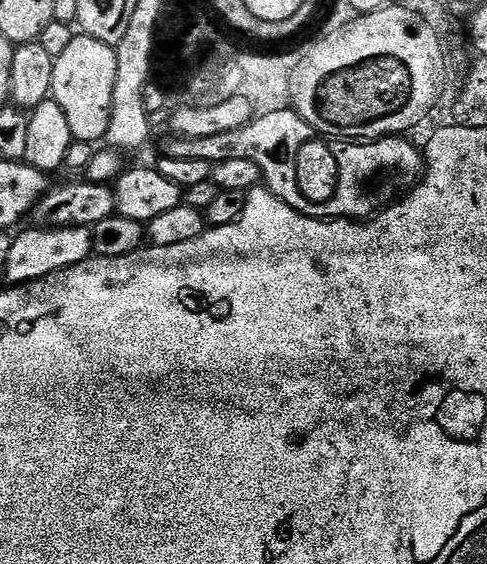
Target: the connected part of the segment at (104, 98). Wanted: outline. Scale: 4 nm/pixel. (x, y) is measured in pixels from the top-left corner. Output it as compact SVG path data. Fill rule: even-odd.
M76 34L73 35L69 48L61 56L56 57L51 99L56 100L58 106L62 106L62 110L66 113L66 122L70 122L73 141L81 140L95 145L96 140L103 141L107 137L110 126L110 106L114 98L114 78L118 78L118 58L115 47L106 42L98 42L89 36Z

